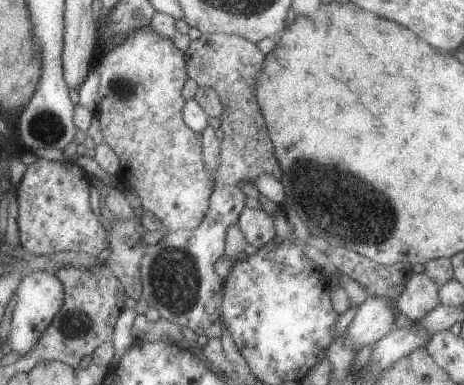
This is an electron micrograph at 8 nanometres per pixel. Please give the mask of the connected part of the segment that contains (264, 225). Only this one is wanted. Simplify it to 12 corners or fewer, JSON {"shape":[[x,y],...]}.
{"shape":[[244,207],[237,225],[257,249],[275,236],[263,209]]}

